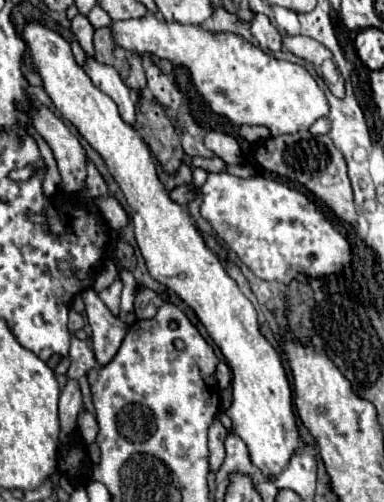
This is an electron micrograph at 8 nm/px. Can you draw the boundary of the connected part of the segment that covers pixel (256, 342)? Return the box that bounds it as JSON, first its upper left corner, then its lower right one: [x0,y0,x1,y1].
[23,22,305,480]

